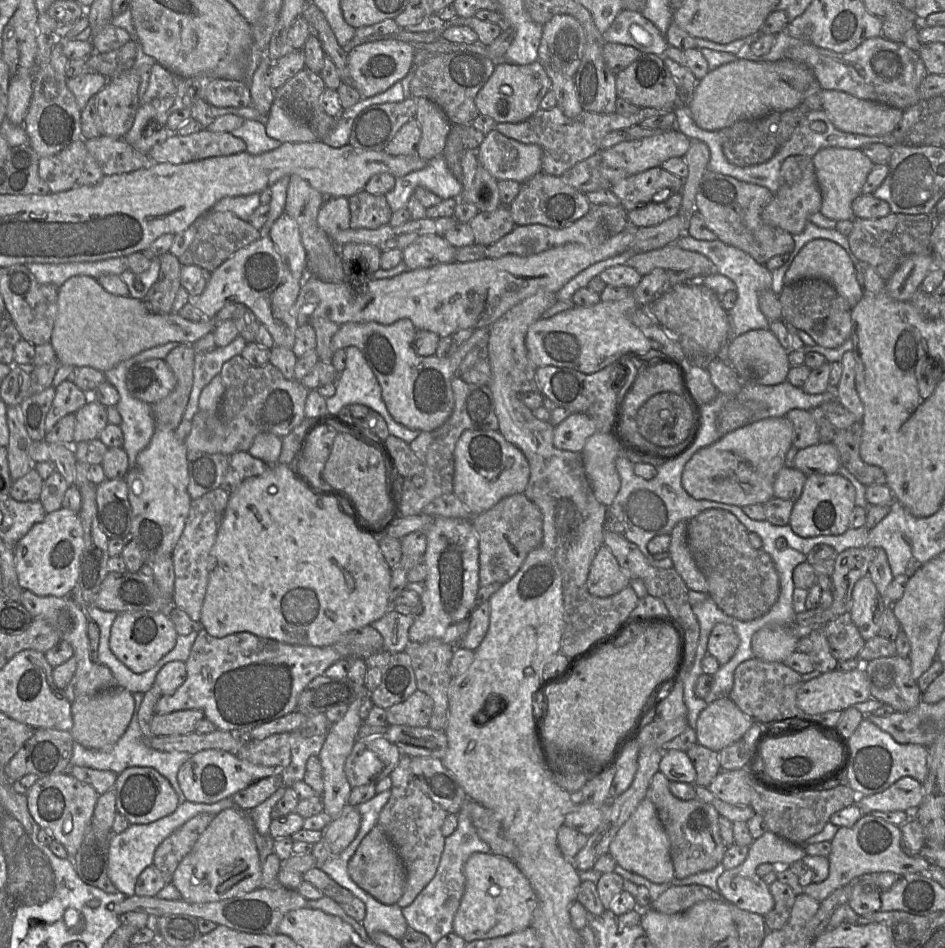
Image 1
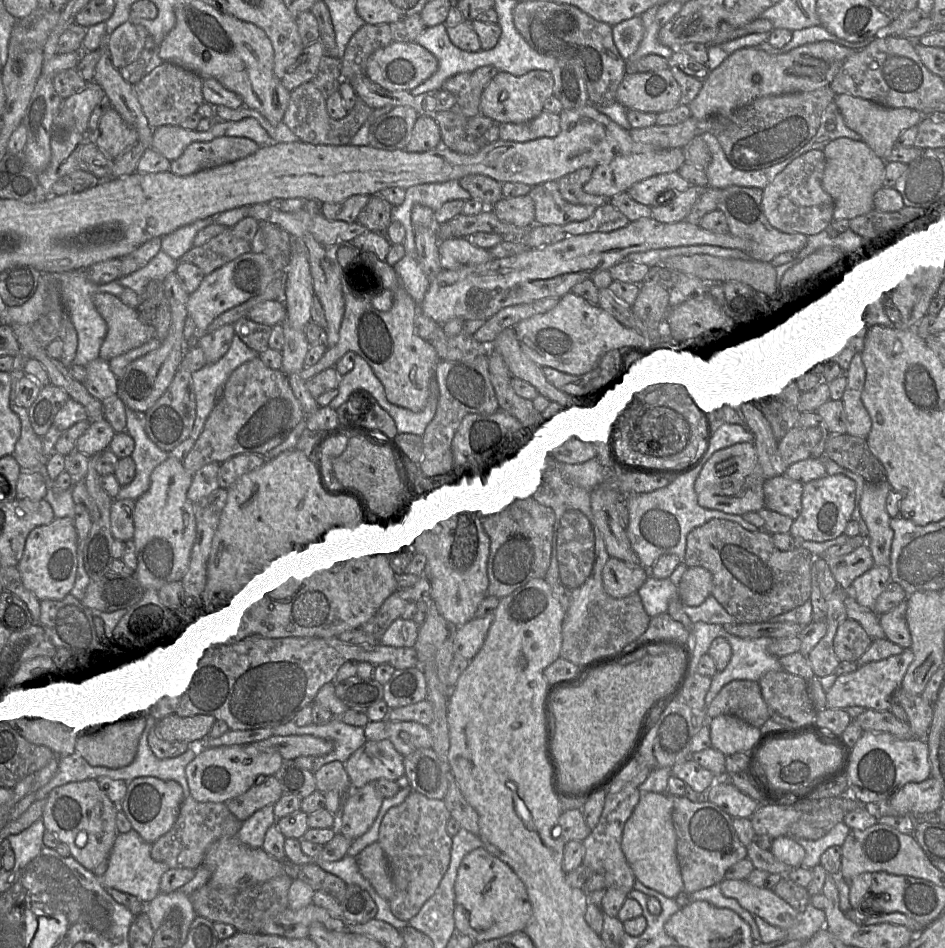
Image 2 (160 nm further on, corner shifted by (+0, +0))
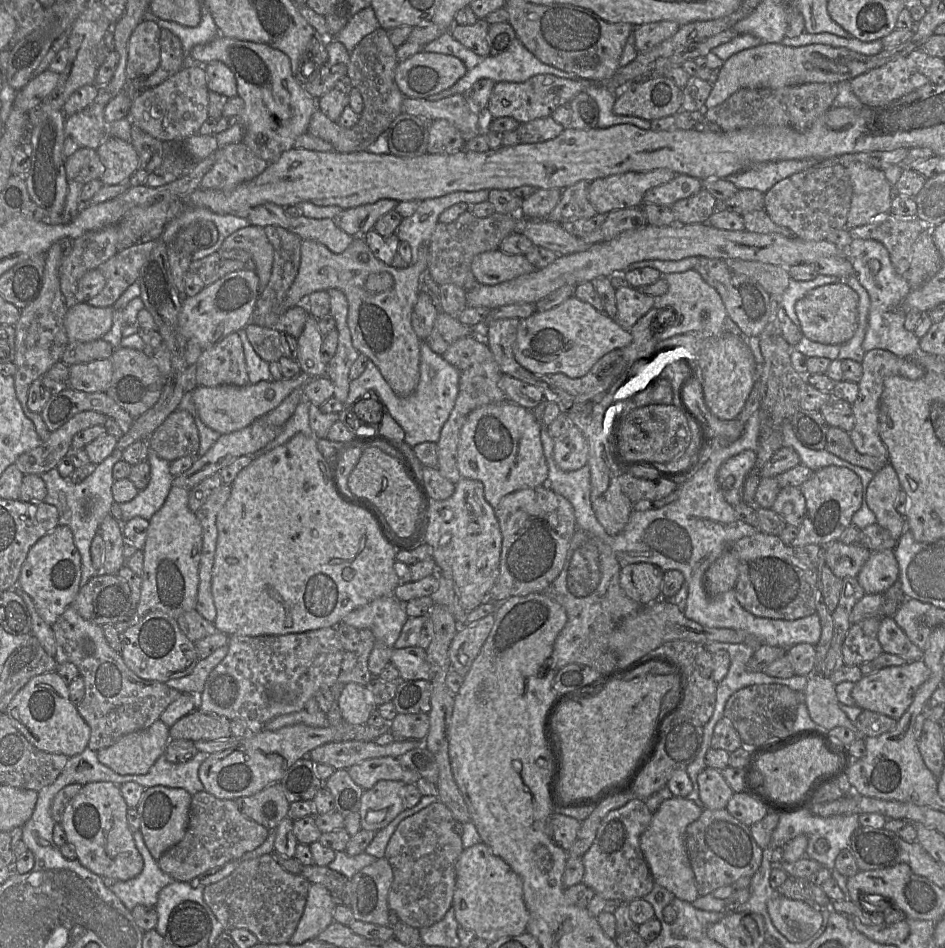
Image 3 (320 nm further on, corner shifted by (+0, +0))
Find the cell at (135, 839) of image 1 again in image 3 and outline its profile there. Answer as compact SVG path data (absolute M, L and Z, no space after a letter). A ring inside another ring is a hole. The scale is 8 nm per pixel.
M140 830L133 832L133 837L143 857L144 868L137 877L126 881L116 881L110 888L129 911L138 905L155 907L161 889L176 881L160 869L157 860L147 848Z

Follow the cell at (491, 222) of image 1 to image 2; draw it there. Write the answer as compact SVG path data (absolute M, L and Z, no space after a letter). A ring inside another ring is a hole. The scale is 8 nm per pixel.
M529 195L508 199L502 198L493 207L487 208L491 208L500 220L511 223L515 226L531 227L535 224L535 206L532 198Z

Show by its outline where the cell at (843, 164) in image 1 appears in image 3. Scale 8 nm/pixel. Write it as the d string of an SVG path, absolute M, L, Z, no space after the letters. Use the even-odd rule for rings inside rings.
M852 162L846 168L853 187L846 228L869 224L890 213L895 191L884 171L861 162Z

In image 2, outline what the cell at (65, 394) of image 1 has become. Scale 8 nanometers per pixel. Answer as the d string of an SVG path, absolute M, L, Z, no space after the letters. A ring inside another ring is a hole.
M69 398L57 412L47 433L42 437L43 454L50 457L55 452L55 444L60 436L72 425L89 420L86 409L72 398Z

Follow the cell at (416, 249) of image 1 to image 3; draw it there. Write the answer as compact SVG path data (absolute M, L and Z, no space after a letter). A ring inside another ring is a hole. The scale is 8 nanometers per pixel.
M493 250L475 256L471 270L479 284L496 285L531 273L536 268L524 255L511 255Z

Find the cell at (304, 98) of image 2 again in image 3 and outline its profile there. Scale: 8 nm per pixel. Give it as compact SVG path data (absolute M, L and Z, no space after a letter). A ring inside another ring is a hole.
M378 28L366 35L351 51L347 66L347 76L353 87L356 87L363 99L363 110L357 124L351 128L342 127L330 120L319 108L311 116L307 132L332 144L340 153L368 151L368 147L388 130L391 123L402 112L405 98L395 82L395 71L398 65L397 48L391 43L387 30Z

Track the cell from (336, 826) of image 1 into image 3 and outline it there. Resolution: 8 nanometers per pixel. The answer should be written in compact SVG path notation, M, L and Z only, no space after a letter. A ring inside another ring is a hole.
M381 780L361 796L359 815L364 830L379 831L405 810L400 791L404 782Z

